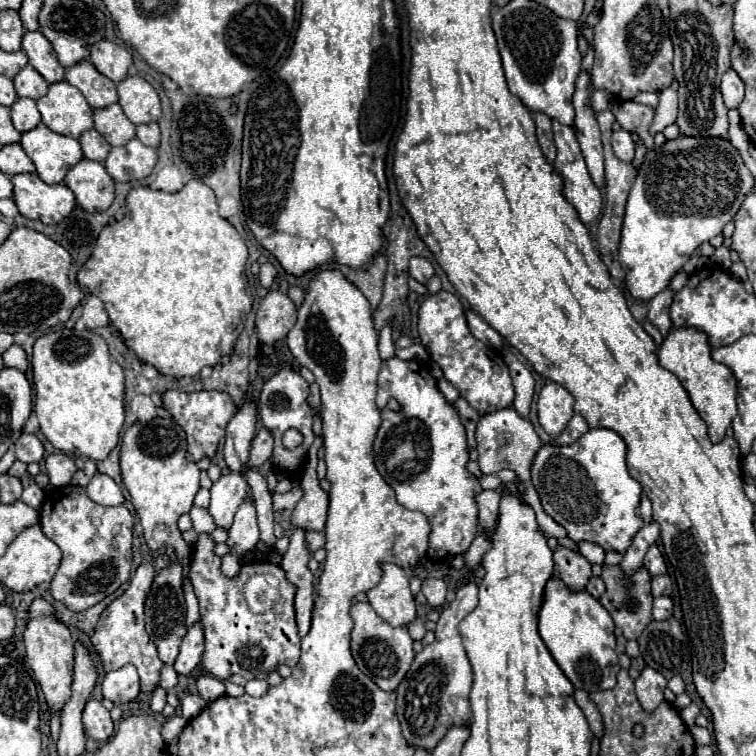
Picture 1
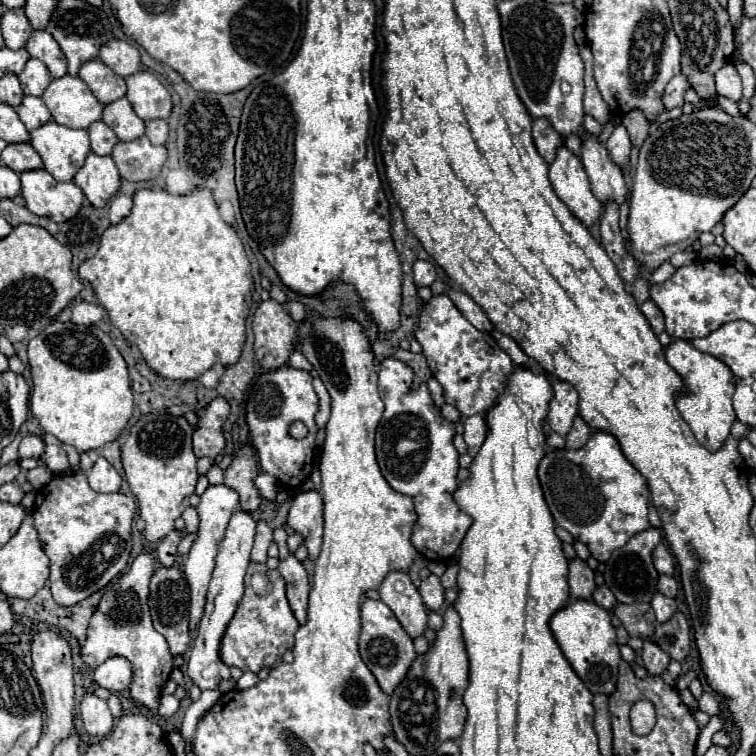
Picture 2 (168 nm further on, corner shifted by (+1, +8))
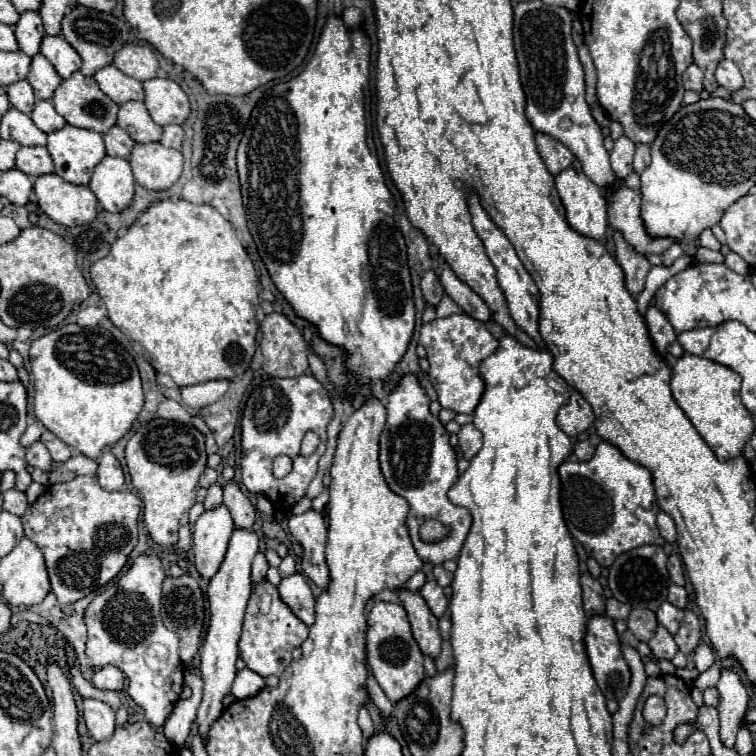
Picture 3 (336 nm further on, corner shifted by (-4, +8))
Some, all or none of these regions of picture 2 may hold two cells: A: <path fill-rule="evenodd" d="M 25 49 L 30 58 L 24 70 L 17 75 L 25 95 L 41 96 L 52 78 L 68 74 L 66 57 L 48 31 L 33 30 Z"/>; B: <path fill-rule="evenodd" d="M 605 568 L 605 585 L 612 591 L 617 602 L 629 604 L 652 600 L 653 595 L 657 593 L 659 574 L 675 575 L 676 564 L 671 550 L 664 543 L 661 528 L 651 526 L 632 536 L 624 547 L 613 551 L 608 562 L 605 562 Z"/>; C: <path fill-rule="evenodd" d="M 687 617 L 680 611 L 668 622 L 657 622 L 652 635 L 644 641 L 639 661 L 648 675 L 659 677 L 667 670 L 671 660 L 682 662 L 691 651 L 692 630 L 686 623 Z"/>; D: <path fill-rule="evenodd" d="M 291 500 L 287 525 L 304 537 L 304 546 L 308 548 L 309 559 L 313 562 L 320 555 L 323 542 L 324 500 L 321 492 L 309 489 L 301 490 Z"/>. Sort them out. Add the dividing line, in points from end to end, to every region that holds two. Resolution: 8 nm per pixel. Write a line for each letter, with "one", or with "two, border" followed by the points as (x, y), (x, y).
A: two, border (30, 57), (37, 58), (53, 77)
B: two, border (663, 542), (661, 541), (651, 553), (653, 567), (659, 573)
C: two, border (646, 640), (657, 644), (671, 659)
D: one

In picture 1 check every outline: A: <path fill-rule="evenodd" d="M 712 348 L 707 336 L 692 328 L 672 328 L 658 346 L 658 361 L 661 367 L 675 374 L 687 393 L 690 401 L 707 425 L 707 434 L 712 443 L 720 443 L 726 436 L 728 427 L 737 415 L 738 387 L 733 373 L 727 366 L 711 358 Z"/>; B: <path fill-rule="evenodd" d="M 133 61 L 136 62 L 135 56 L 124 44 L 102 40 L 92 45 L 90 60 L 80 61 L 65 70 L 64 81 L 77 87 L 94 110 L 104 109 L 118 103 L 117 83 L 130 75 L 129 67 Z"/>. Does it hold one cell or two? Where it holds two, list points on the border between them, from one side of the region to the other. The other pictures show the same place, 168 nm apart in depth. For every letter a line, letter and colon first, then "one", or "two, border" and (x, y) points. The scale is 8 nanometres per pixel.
A: one
B: two, border (90, 59), (90, 62), (101, 73), (116, 84)

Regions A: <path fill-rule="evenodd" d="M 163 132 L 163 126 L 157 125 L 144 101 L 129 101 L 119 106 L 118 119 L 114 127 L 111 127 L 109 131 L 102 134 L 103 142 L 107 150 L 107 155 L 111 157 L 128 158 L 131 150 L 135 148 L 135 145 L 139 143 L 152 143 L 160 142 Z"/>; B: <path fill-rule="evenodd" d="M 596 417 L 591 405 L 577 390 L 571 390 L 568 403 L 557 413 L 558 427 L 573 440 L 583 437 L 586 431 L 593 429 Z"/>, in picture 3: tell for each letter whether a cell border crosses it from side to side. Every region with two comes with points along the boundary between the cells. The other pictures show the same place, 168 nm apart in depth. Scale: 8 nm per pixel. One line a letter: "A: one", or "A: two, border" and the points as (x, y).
A: two, border (115, 124), (120, 126), (137, 144)
B: one

